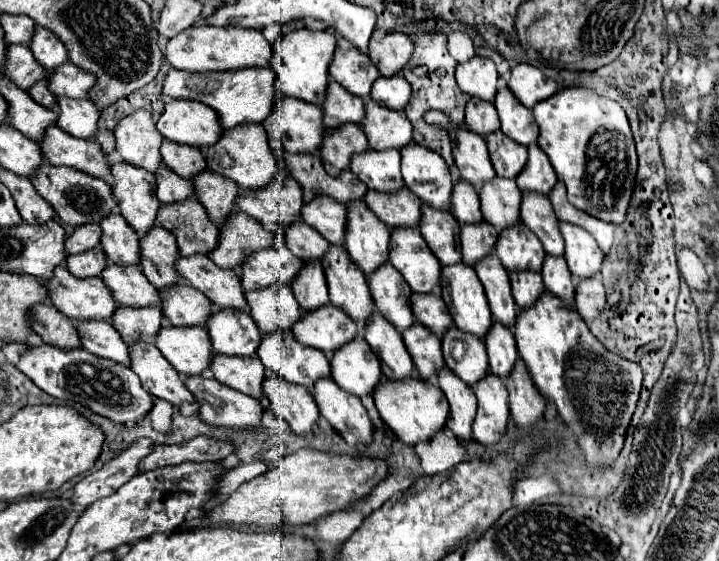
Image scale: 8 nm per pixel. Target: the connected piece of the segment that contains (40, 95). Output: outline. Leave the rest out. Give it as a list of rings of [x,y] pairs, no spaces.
[[[42,80],[42,84],[34,84],[34,88],[30,88],[28,94],[30,94],[30,98],[34,98],[44,108],[54,108],[56,106],[54,94],[48,90],[48,82],[44,82],[44,80]]]

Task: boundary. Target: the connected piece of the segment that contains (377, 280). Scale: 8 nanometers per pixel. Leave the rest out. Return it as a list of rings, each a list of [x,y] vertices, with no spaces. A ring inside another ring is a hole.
[[[382,264],[374,276],[368,276],[370,294],[378,312],[396,326],[398,332],[404,332],[414,324],[410,310],[410,286],[402,280],[402,274],[390,264]]]

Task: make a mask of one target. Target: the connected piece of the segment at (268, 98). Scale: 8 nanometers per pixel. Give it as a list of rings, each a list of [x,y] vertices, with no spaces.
[[[170,68],[164,82],[162,94],[170,98],[200,100],[214,108],[220,116],[222,128],[232,128],[246,122],[262,122],[274,110],[274,70],[272,68],[246,68],[246,72],[178,72]]]

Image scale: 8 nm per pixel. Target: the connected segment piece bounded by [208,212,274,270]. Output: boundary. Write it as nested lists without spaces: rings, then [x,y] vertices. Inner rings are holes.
[[[232,212],[220,226],[218,246],[208,254],[208,258],[220,268],[238,270],[252,252],[268,248],[272,242],[274,234],[262,228],[254,218],[244,212]]]

